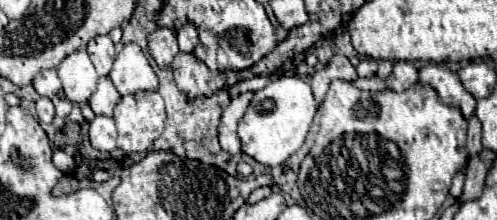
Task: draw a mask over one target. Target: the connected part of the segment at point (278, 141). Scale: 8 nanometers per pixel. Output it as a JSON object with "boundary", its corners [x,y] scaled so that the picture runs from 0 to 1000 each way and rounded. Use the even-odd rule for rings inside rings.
{"boundary":[[[563,345],[527,409],[511,418],[511,445],[479,555],[479,618],[487,636],[491,700],[507,709],[531,755],[571,745],[608,655],[620,609],[636,509],[636,455],[620,364],[600,345]]]}

